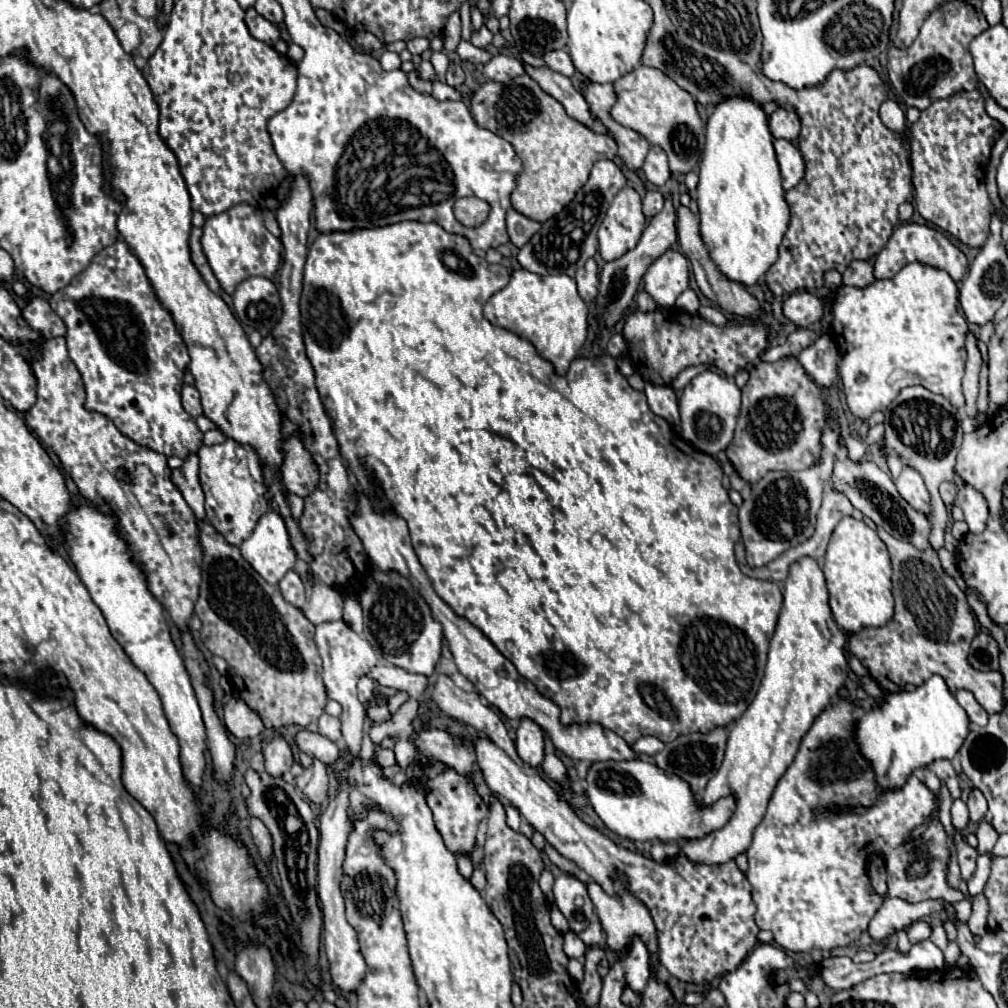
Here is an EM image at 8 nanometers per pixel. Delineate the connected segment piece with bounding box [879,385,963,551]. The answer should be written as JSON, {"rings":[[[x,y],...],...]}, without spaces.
{"rings":[[[921,385],[905,387],[895,401],[889,405],[889,411],[885,413],[885,437],[883,445],[879,445],[881,455],[887,459],[889,455],[897,455],[903,459],[911,469],[919,471],[925,479],[925,485],[931,493],[931,547],[933,551],[939,551],[943,547],[943,533],[947,523],[947,509],[939,497],[939,483],[953,481],[955,477],[955,457],[961,447],[963,429],[961,429],[961,417],[959,411],[941,395],[935,395],[927,391]]]}

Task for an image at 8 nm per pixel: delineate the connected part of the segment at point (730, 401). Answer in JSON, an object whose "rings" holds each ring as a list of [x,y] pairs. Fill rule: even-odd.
{"rings":[[[709,370],[698,374],[683,389],[679,398],[681,433],[685,441],[689,441],[701,453],[717,455],[733,439],[733,429],[739,417],[739,407],[741,407],[741,391],[735,383],[727,383],[723,377]]]}

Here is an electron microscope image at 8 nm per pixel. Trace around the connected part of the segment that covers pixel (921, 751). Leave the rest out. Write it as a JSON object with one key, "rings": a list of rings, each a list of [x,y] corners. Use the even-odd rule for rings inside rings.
{"rings":[[[933,675],[911,693],[887,693],[879,705],[863,713],[855,723],[855,741],[863,757],[871,763],[875,783],[881,791],[901,789],[907,777],[919,767],[929,767],[937,759],[953,759],[967,733],[967,713],[939,675]]]}

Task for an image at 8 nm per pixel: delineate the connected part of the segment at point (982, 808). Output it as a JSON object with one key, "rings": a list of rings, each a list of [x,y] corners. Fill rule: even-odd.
{"rings":[[[975,787],[971,789],[967,807],[969,807],[969,813],[971,813],[971,821],[981,821],[983,819],[985,811],[987,811],[987,801],[985,801],[985,797],[979,789],[975,789]]]}

